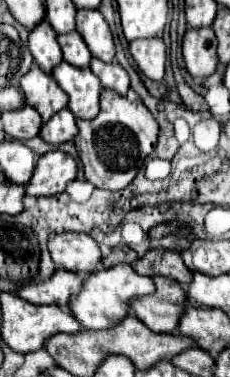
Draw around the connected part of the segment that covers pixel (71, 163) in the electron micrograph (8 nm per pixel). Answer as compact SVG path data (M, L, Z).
M49 151L39 157L31 181L25 185L27 195L57 195L77 177L77 163L63 151Z

